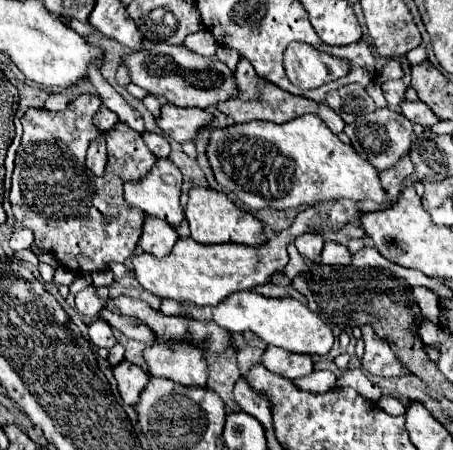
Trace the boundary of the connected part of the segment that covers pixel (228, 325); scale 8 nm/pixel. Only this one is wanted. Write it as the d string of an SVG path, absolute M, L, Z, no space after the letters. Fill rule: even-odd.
M256 290L248 292L236 292L224 298L218 306L194 306L188 303L178 302L172 299L164 299L159 310L166 315L188 314L196 320L214 320L216 324L224 326L232 334L240 332L254 332L264 342L272 346L280 346L288 352L296 354L328 354L334 344L332 330L322 322L318 314L314 314L308 306L294 298L266 298L258 294Z

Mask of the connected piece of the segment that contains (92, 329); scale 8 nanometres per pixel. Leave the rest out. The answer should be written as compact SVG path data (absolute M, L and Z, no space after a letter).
M96 318L90 326L88 326L88 338L96 348L112 348L116 344L116 338L112 336L112 328L102 322L102 318Z

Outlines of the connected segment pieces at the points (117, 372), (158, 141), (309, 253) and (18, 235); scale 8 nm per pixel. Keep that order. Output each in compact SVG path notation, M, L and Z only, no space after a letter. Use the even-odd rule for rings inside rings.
M122 360L118 366L114 366L114 376L116 376L122 400L130 406L134 406L138 402L140 392L146 388L146 384L150 380L148 374L140 366L130 364L128 360Z
M145 131L144 133L142 133L142 138L147 146L155 147L148 148L158 159L167 158L169 156L171 147L168 141L164 137L162 137L162 135ZM150 139L152 139L152 143Z
M310 232L310 234L302 234L294 240L298 252L308 258L308 260L318 260L320 258L320 252L324 248L324 238L316 232Z
M16 228L16 230L14 230L14 236L12 236L12 240L10 240L10 246L12 246L14 250L24 250L24 248L30 248L32 242L34 242L34 234L32 234L30 230L26 230L26 228Z

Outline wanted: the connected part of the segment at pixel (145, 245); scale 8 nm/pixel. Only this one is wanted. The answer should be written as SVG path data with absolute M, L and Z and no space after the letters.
M144 218L144 228L140 236L140 246L144 252L154 254L156 258L164 258L170 254L172 246L176 244L178 234L176 228L170 226L168 222L162 222L160 218Z

